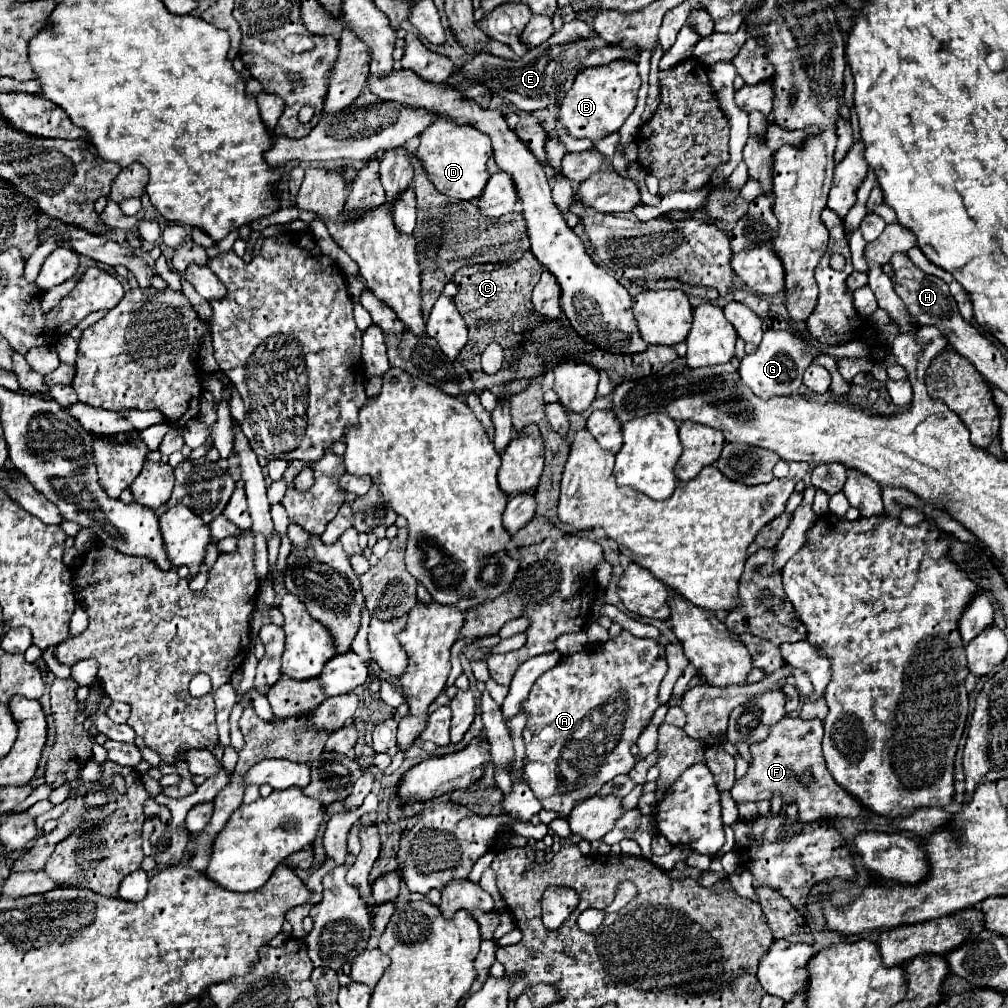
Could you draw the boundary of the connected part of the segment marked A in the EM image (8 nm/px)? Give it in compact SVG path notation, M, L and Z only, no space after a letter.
M620 632L604 644L590 644L582 652L560 658L558 666L538 678L524 702L528 722L524 728L526 756L522 778L542 802L544 810L552 810L566 818L576 804L594 796L608 780L630 772L634 766L630 746L636 744L644 726L658 708L658 686L666 670L664 648L656 640Z

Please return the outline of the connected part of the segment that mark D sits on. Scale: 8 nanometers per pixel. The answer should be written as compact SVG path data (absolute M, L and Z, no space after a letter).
M440 116L418 138L420 146L416 150L416 158L440 194L446 194L454 200L470 200L482 194L490 178L486 170L486 162L492 156L488 134L476 130L470 124L458 124L452 118Z

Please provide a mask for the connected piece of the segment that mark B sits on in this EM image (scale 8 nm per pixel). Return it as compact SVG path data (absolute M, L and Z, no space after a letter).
M616 60L606 66L586 68L574 80L572 90L560 102L560 122L572 138L588 138L592 142L620 130L636 106L640 76L630 60Z

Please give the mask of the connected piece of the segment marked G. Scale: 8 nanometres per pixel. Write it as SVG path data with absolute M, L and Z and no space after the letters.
M768 330L764 332L764 338L754 354L746 354L740 362L738 374L742 382L758 396L768 398L770 394L794 394L798 386L802 384L802 374L810 366L812 358L818 354L818 348L806 346L806 342L790 332L782 330Z

